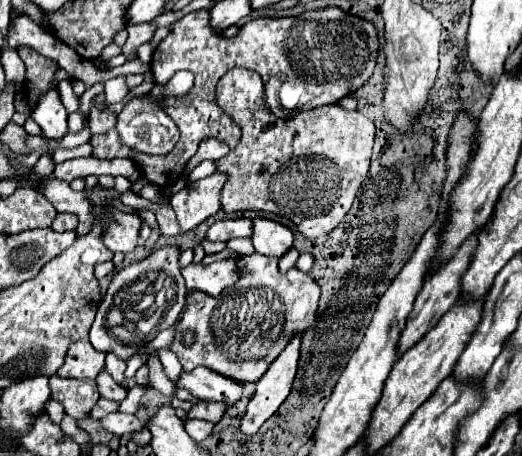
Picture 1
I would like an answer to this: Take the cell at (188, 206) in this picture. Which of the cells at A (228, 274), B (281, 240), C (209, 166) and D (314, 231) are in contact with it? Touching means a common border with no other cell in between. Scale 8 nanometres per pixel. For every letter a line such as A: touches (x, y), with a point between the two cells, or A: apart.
A: apart
B: apart
C: touches (203, 177)
D: touches (223, 186)

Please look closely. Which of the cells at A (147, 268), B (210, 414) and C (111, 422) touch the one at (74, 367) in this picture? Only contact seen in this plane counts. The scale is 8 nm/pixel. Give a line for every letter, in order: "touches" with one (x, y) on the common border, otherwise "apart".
A: touches (94, 347)
B: apart
C: apart

